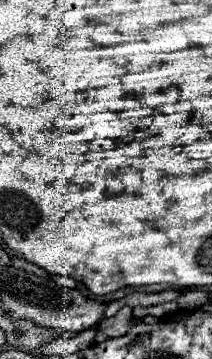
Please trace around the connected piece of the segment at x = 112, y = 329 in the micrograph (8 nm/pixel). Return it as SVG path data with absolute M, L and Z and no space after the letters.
M124 306L124 308L118 310L116 316L112 316L112 318L104 318L104 320L100 322L98 330L104 332L106 336L110 336L110 338L124 336L124 334L128 334L128 328L130 328L132 320L134 320L132 308L130 308L130 306Z

